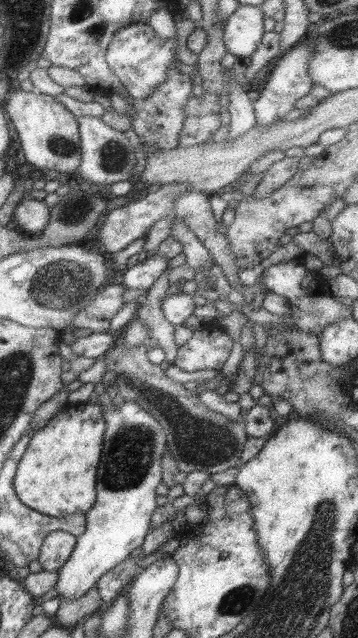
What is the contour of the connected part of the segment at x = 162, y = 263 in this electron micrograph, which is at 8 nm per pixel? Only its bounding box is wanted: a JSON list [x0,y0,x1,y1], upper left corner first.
[121,254,167,289]

